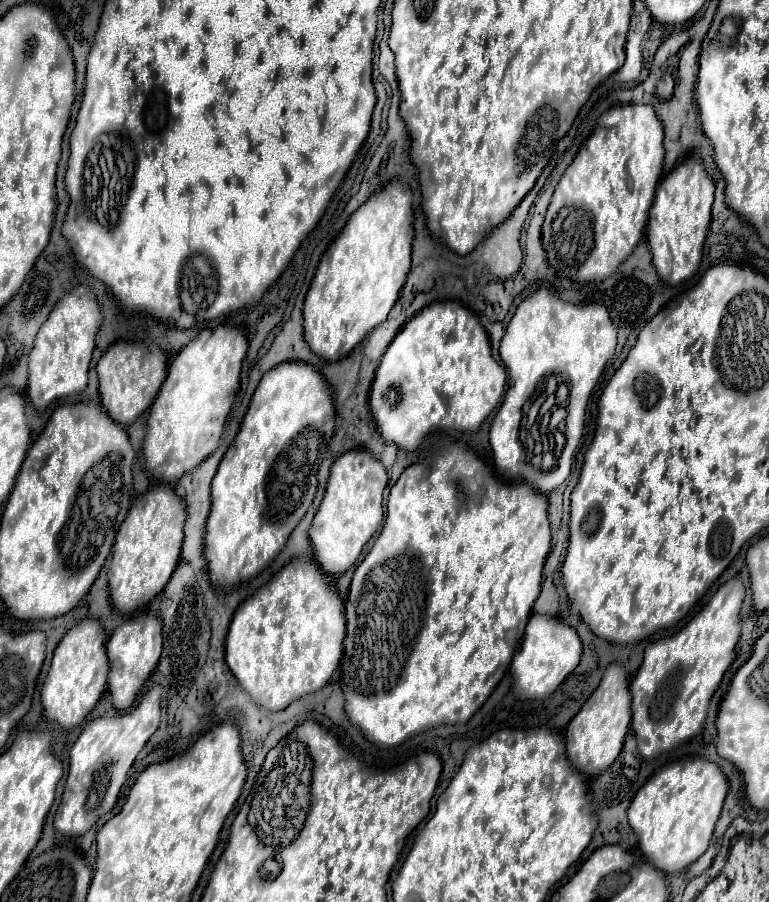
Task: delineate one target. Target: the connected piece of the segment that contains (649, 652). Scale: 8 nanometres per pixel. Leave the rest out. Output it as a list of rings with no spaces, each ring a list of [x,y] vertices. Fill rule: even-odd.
[[[732,578],[726,584],[718,588],[718,592],[712,596],[712,600],[706,604],[702,612],[698,612],[680,632],[676,632],[670,638],[656,640],[646,646],[644,660],[630,684],[632,694],[632,730],[636,734],[638,752],[642,758],[654,758],[662,752],[668,752],[676,748],[678,744],[698,736],[704,728],[704,720],[708,714],[708,704],[714,692],[720,686],[722,676],[734,662],[734,650],[740,638],[740,610],[744,602],[744,584],[740,578]]]

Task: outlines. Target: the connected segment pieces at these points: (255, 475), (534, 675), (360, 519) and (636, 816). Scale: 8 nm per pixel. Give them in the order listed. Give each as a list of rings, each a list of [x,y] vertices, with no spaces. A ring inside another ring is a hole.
[[[282,362],[262,376],[240,424],[240,432],[212,480],[212,512],[206,524],[206,558],[214,584],[228,588],[242,580],[250,580],[280,554],[290,532],[314,500],[318,486],[316,474],[328,452],[328,444],[332,442],[334,420],[336,412],[328,384],[310,364]]]
[[[532,614],[526,624],[524,638],[510,662],[510,674],[514,678],[514,694],[522,700],[550,696],[558,688],[558,684],[578,666],[580,656],[582,644],[572,626],[568,626],[556,616]]]
[[[348,450],[332,464],[324,500],[310,526],[316,560],[326,574],[344,574],[358,560],[366,542],[376,534],[382,522],[382,494],[386,484],[386,468],[368,450]]]
[[[690,756],[690,758],[670,762],[657,769],[646,780],[646,784],[636,792],[636,796],[628,808],[628,822],[638,836],[638,846],[642,850],[642,854],[646,856],[646,860],[654,868],[658,868],[666,874],[686,870],[696,858],[700,858],[706,852],[714,826],[716,826],[716,820],[720,816],[726,792],[728,792],[728,782],[726,782],[722,770],[714,762],[710,762],[702,756]]]

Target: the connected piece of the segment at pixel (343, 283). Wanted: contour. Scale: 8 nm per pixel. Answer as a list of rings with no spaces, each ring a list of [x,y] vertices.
[[[390,180],[378,192],[374,192],[346,222],[336,240],[326,248],[316,268],[314,280],[308,288],[304,300],[304,338],[316,356],[326,356],[324,360],[336,362],[348,356],[354,346],[358,346],[366,334],[370,334],[378,324],[382,324],[396,304],[402,286],[406,284],[406,274],[410,272],[410,254],[414,240],[414,214],[412,214],[412,190],[400,180]]]

